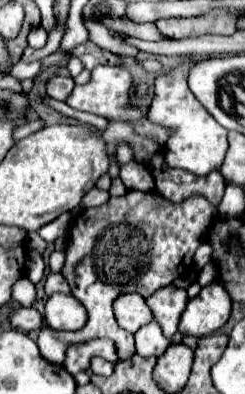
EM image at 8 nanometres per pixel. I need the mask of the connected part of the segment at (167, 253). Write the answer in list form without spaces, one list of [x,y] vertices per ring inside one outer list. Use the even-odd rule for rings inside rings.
[[[127,190],[119,198],[109,198],[103,206],[81,208],[71,222],[71,232],[65,248],[63,278],[69,282],[71,292],[87,308],[87,324],[75,332],[42,329],[39,332],[39,352],[48,362],[62,365],[71,344],[109,338],[119,346],[119,358],[125,360],[135,352],[131,332],[119,328],[113,320],[113,300],[125,292],[139,292],[149,298],[155,290],[169,286],[175,278],[189,276],[193,270],[193,254],[207,240],[207,230],[217,220],[217,208],[193,194],[181,202],[169,202],[157,192]],[[91,336],[91,338],[73,338]]]

